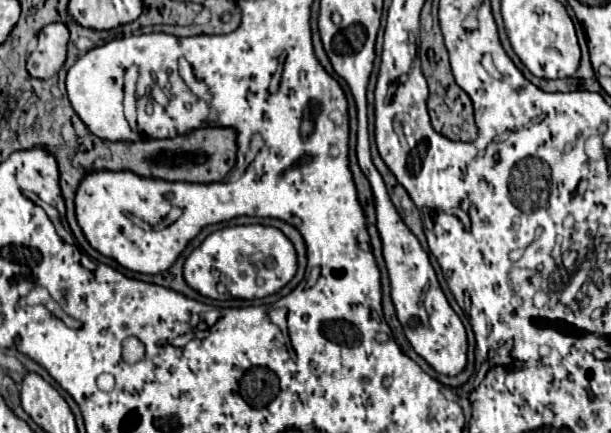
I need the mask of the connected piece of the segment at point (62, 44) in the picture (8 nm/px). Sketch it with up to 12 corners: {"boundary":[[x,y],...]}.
{"boundary":[[61,22],[39,32],[27,60],[35,78],[51,78],[67,58],[69,28]]}

